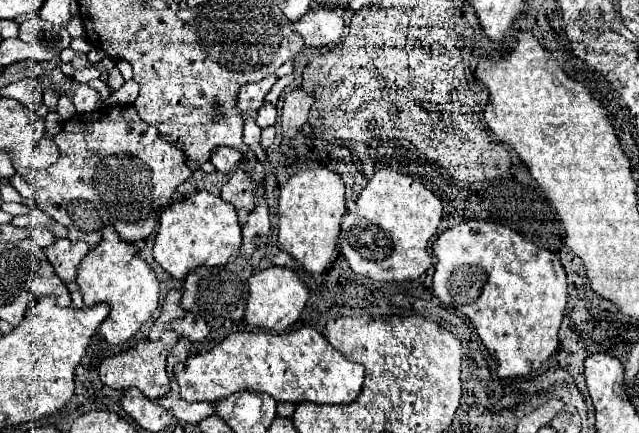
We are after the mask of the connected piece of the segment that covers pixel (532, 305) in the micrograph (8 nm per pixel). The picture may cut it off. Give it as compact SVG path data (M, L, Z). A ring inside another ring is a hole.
M466 221L446 229L432 245L436 261L434 295L464 313L476 327L488 353L494 357L498 377L522 377L538 369L558 347L558 329L568 303L566 271L556 253L538 247L516 231L490 221Z

